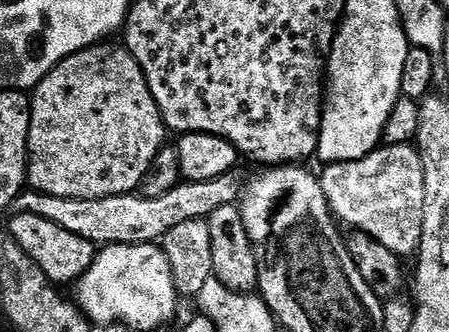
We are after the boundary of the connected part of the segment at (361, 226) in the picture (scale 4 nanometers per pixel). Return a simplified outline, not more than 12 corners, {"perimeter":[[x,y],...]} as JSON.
{"perimeter":[[381,145],[318,178],[331,214],[398,257],[424,238],[426,168]]}

